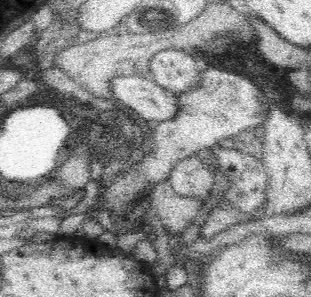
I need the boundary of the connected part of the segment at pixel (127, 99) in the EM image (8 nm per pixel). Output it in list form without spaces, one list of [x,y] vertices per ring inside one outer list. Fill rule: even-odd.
[[[115,74],[107,87],[113,93],[115,104],[130,108],[143,122],[166,122],[180,110],[177,94],[143,75]]]

